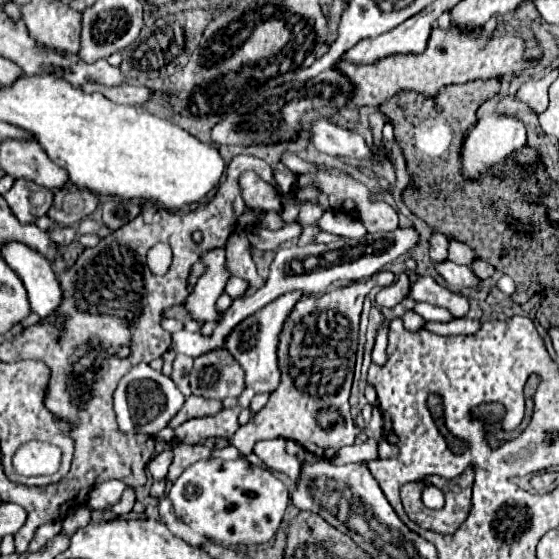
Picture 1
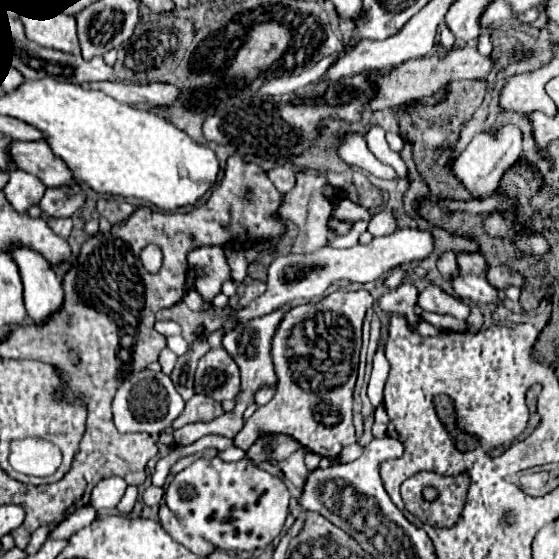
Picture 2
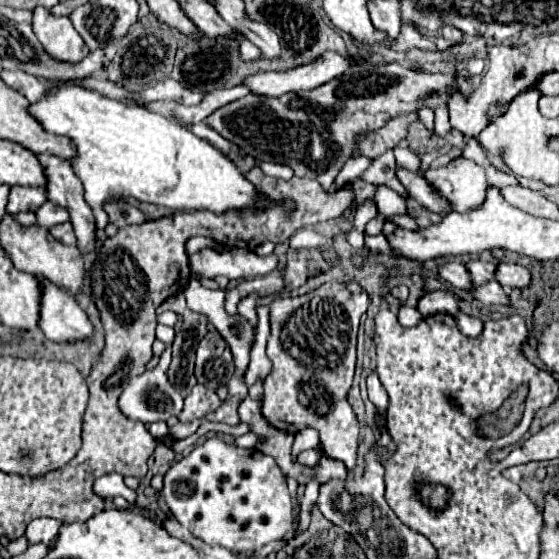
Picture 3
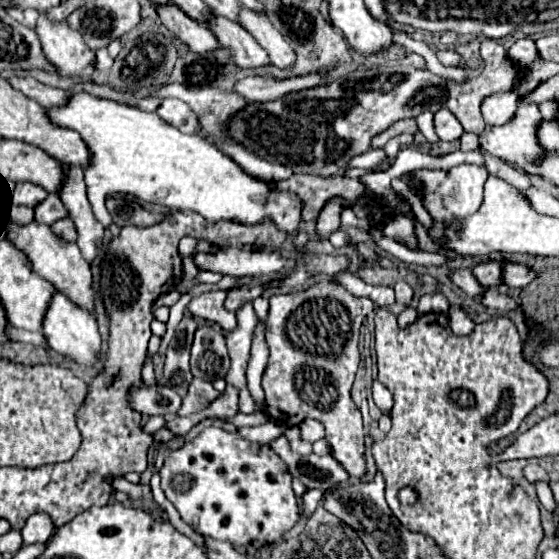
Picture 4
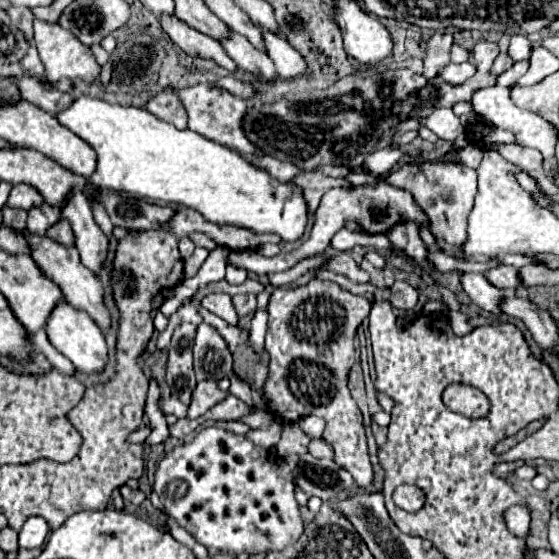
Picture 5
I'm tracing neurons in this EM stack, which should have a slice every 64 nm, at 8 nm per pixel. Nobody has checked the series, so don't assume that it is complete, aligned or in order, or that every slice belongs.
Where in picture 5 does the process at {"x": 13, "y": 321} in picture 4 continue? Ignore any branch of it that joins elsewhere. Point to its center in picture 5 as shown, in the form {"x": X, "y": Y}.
{"x": 32, "y": 296}

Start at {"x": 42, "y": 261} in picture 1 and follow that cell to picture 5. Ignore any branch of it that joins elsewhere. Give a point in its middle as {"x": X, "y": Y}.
{"x": 75, "y": 334}

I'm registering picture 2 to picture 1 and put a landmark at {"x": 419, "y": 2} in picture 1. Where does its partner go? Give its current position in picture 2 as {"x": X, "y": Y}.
{"x": 422, "y": 4}

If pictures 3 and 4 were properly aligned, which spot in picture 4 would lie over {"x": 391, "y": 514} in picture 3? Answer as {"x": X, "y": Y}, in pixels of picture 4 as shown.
{"x": 392, "y": 511}

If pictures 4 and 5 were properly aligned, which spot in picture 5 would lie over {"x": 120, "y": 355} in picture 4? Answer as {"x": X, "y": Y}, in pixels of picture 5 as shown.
{"x": 122, "y": 355}

